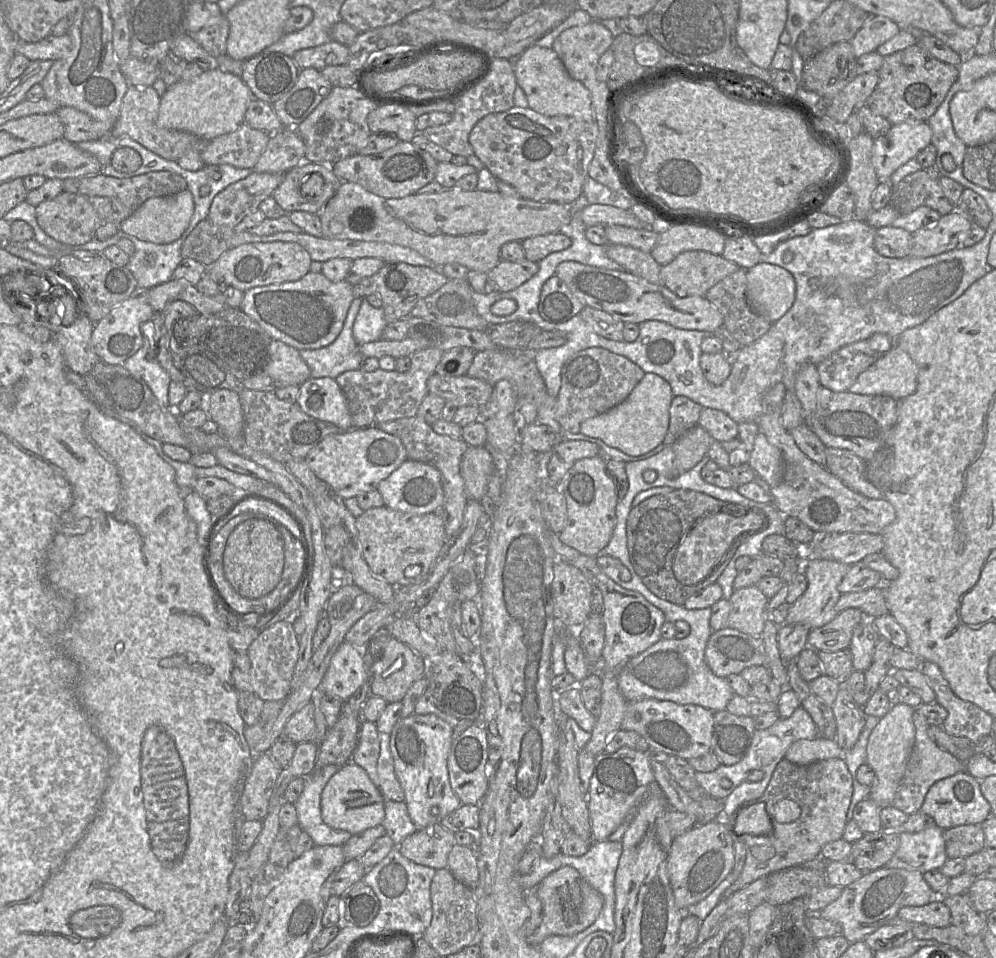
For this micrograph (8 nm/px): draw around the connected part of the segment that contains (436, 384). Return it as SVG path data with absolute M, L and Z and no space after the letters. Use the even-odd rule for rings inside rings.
M434 373L427 381L427 390L457 407L482 407L490 399L494 387L467 374L458 377L447 377Z

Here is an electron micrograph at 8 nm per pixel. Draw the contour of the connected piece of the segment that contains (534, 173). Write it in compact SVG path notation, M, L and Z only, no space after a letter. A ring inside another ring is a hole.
M514 106L479 120L470 132L469 143L493 176L514 187L520 197L570 204L583 192L597 136L595 119L586 122L572 116L545 116L530 107Z

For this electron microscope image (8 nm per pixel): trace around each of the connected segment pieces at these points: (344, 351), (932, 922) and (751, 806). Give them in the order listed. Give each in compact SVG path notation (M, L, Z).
M354 298L348 309L343 329L333 343L319 349L299 350L310 369L310 378L336 379L343 372L360 369L364 357L360 353L360 345L353 337L353 325L362 300L363 298Z
M936 896L923 906L904 906L898 911L898 917L913 923L932 927L947 927L951 924L951 913L942 897Z
M757 799L743 805L735 814L732 830L737 835L766 835L773 831L772 820L763 802Z

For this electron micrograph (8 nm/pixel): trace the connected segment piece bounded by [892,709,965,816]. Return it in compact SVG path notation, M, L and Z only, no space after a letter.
M916 709L913 713L913 722L915 726L915 742L907 762L904 777L892 802L892 806L903 811L908 816L920 810L929 788L934 783L961 772L965 768L964 763L959 761L951 753L938 747L930 738L928 734L930 724L924 715Z

